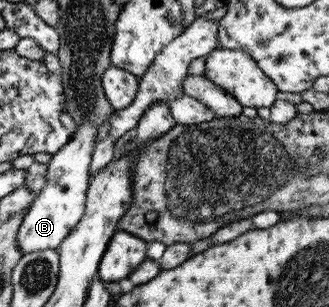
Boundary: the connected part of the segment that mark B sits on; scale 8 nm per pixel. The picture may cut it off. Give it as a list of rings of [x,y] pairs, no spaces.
[[[93,123],[79,125],[69,143],[51,156],[48,163],[47,183],[40,192],[36,193],[36,198],[28,208],[17,231],[16,242],[23,253],[45,249],[57,250],[83,217],[87,190],[91,181],[90,163],[93,150],[96,148],[97,130]]]

